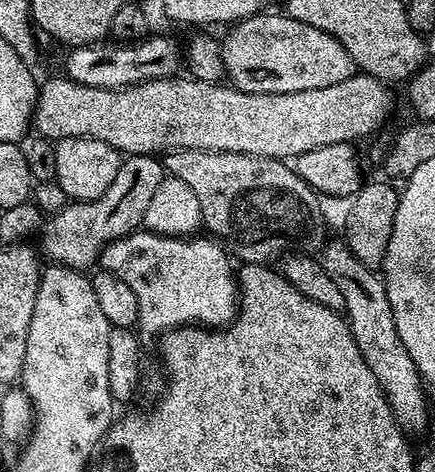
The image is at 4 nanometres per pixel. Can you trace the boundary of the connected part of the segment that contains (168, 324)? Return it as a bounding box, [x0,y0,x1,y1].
[101,231,239,338]

